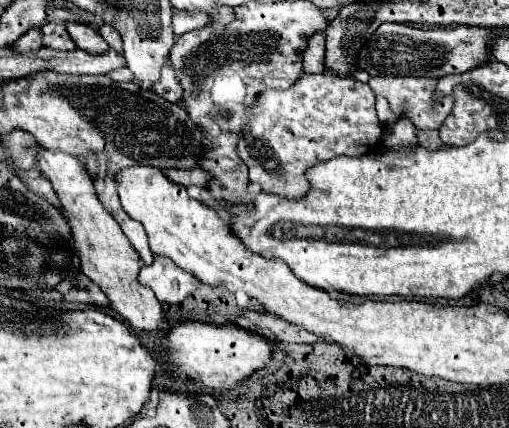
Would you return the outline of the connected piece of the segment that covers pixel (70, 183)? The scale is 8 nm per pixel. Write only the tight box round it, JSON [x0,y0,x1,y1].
[36,147,166,333]

